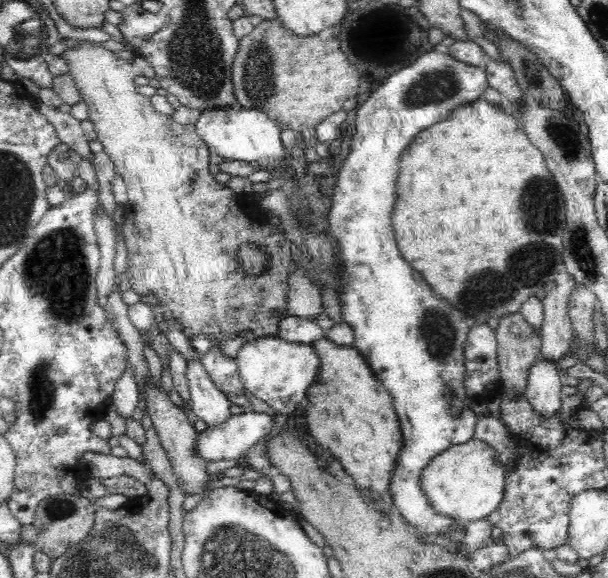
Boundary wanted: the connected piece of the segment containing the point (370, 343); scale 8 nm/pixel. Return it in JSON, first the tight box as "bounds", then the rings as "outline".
{"bounds":[327,47,488,543],"outline":[[[436,47],[435,50],[424,53],[419,56],[415,62],[405,66],[405,68],[401,68],[399,72],[395,72],[395,74],[391,74],[371,96],[363,102],[363,104],[358,106],[357,110],[357,120],[355,120],[355,128],[357,128],[357,132],[352,137],[352,141],[350,142],[351,150],[348,153],[347,157],[344,160],[343,166],[339,169],[337,173],[337,181],[334,187],[333,193],[333,206],[331,206],[331,212],[328,214],[328,228],[327,230],[330,232],[330,235],[334,237],[336,241],[338,241],[338,251],[339,251],[339,260],[342,260],[342,280],[344,283],[342,284],[342,291],[338,294],[339,302],[341,304],[341,312],[342,312],[342,320],[347,322],[349,326],[353,327],[354,332],[354,346],[360,350],[362,356],[368,362],[368,365],[371,367],[373,373],[375,373],[375,377],[383,384],[384,388],[387,388],[387,391],[390,393],[392,397],[392,404],[394,405],[394,410],[396,416],[399,418],[399,423],[401,426],[401,431],[403,432],[403,452],[402,455],[399,456],[398,463],[395,464],[394,468],[394,476],[393,476],[393,491],[390,492],[390,499],[392,500],[392,504],[399,510],[399,513],[411,523],[411,525],[415,525],[419,530],[419,534],[423,535],[446,535],[453,542],[462,543],[463,538],[466,535],[466,526],[462,522],[457,522],[455,519],[443,517],[439,515],[439,512],[436,512],[433,507],[431,507],[431,503],[427,500],[427,495],[423,494],[423,489],[420,486],[420,473],[421,470],[425,469],[430,463],[431,460],[435,459],[435,456],[438,456],[441,452],[447,451],[451,446],[465,444],[469,440],[472,440],[475,435],[475,428],[478,422],[477,414],[469,408],[470,401],[468,400],[468,395],[466,392],[466,387],[464,384],[464,348],[467,342],[467,337],[471,327],[476,324],[476,320],[474,316],[467,316],[466,313],[459,312],[458,308],[453,308],[453,306],[449,306],[445,300],[441,300],[440,296],[437,298],[433,292],[431,292],[431,288],[425,284],[425,280],[423,280],[423,276],[419,276],[419,272],[415,272],[409,264],[407,264],[406,260],[403,260],[403,256],[399,252],[397,248],[397,241],[395,238],[395,231],[392,227],[392,214],[394,211],[394,206],[397,200],[397,182],[399,176],[399,160],[401,160],[401,156],[403,154],[403,150],[408,147],[408,144],[421,132],[421,130],[425,128],[429,128],[432,124],[437,124],[437,122],[443,120],[445,117],[451,113],[453,108],[457,108],[459,104],[465,104],[465,102],[471,102],[473,100],[477,100],[480,98],[481,94],[485,92],[485,89],[488,87],[488,80],[486,75],[486,70],[484,66],[475,66],[467,63],[463,63],[461,60],[457,60],[455,57],[451,56],[451,54],[445,52],[445,49],[440,47]]]}

